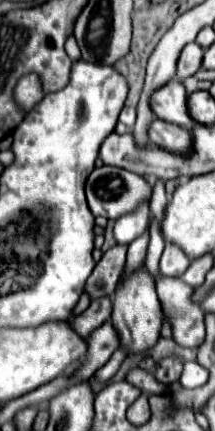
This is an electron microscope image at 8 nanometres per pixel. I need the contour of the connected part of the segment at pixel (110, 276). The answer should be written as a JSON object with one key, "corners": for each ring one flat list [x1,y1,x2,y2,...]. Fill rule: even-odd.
{"corners":[[115,245,107,253,103,253,101,261,95,265,85,285,85,293,91,297,91,301,101,297,111,297,115,293,117,281,125,265,125,253,127,253,127,247,121,247,121,245]]}

